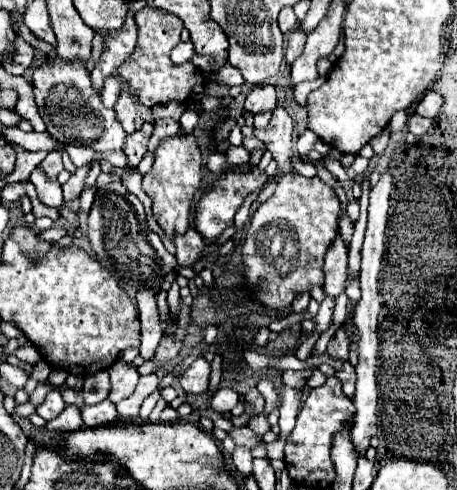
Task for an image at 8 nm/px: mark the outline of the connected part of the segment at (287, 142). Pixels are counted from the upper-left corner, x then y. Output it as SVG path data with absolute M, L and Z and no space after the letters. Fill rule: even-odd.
M285 106L273 110L273 118L265 130L253 130L259 140L265 142L267 150L271 150L277 172L289 174L291 170L291 156L293 156L293 120L287 114Z

